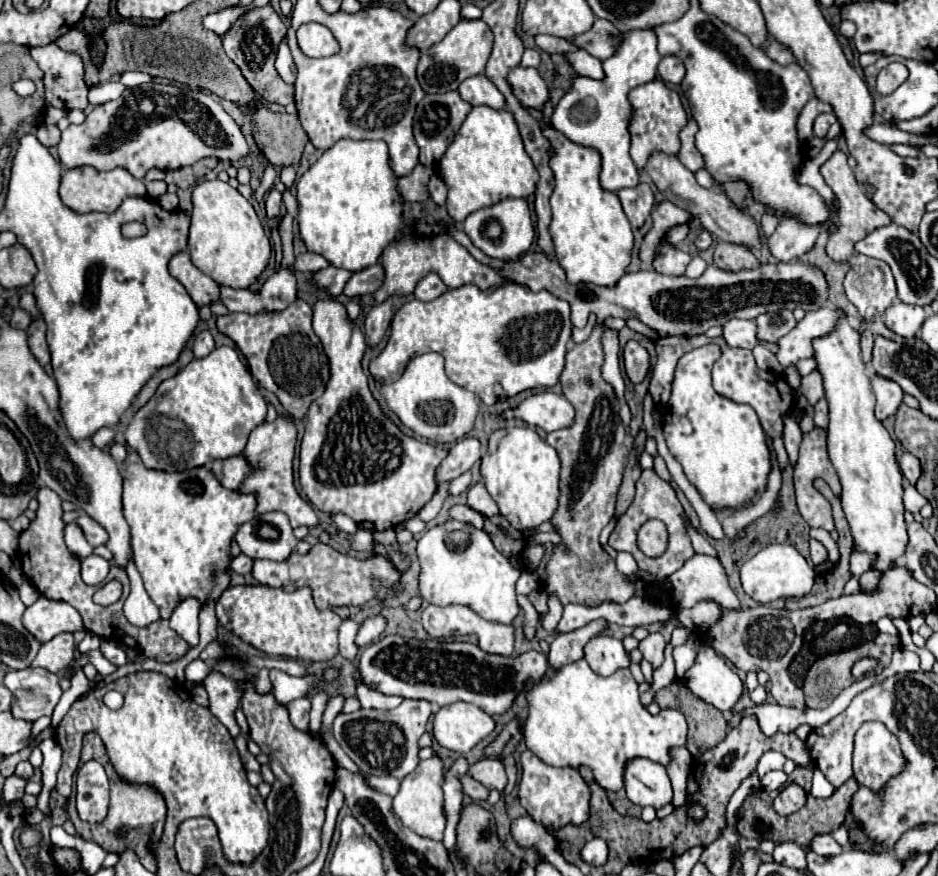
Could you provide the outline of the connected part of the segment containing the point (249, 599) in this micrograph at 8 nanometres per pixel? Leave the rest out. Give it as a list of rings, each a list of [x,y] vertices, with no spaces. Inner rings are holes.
[[[230,586],[216,602],[218,620],[254,648],[300,660],[330,660],[338,652],[340,616],[334,610],[316,610],[310,588],[284,592],[268,586]]]

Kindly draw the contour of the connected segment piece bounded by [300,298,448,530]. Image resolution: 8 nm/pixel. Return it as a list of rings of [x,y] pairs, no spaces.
[[[324,298],[314,302],[312,326],[316,336],[324,344],[324,352],[330,360],[330,382],[326,392],[310,406],[306,416],[306,430],[300,444],[300,484],[310,502],[322,512],[342,512],[350,516],[360,528],[386,530],[408,518],[416,516],[418,510],[434,496],[438,482],[436,470],[440,462],[448,456],[442,446],[432,446],[428,442],[406,436],[380,408],[376,398],[368,388],[368,378],[362,370],[362,356],[366,350],[366,340],[362,330],[350,320],[344,304],[334,298]]]

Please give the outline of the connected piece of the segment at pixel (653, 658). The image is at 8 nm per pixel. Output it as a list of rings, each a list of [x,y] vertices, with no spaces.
[[[654,632],[654,634],[650,634],[648,638],[644,638],[644,640],[640,642],[638,650],[644,654],[644,658],[646,658],[654,668],[658,668],[658,666],[662,664],[662,660],[664,660],[664,646],[666,646],[664,636],[662,636],[660,632]]]

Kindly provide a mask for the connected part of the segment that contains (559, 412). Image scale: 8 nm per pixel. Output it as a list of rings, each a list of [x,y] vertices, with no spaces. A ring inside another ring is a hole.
[[[540,392],[522,400],[516,408],[504,410],[500,416],[504,420],[518,418],[528,426],[538,426],[546,432],[552,432],[572,424],[574,408],[564,396],[558,396],[554,392]]]

